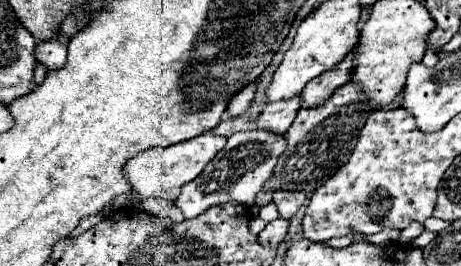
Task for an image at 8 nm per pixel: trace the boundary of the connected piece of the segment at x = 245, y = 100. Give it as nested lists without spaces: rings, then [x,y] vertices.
[[[256,82],[244,86],[244,90],[236,92],[236,96],[232,96],[232,102],[228,102],[228,108],[226,108],[226,114],[230,118],[236,118],[240,114],[244,114],[248,110],[248,106],[252,104],[254,100],[254,94],[256,94]]]

